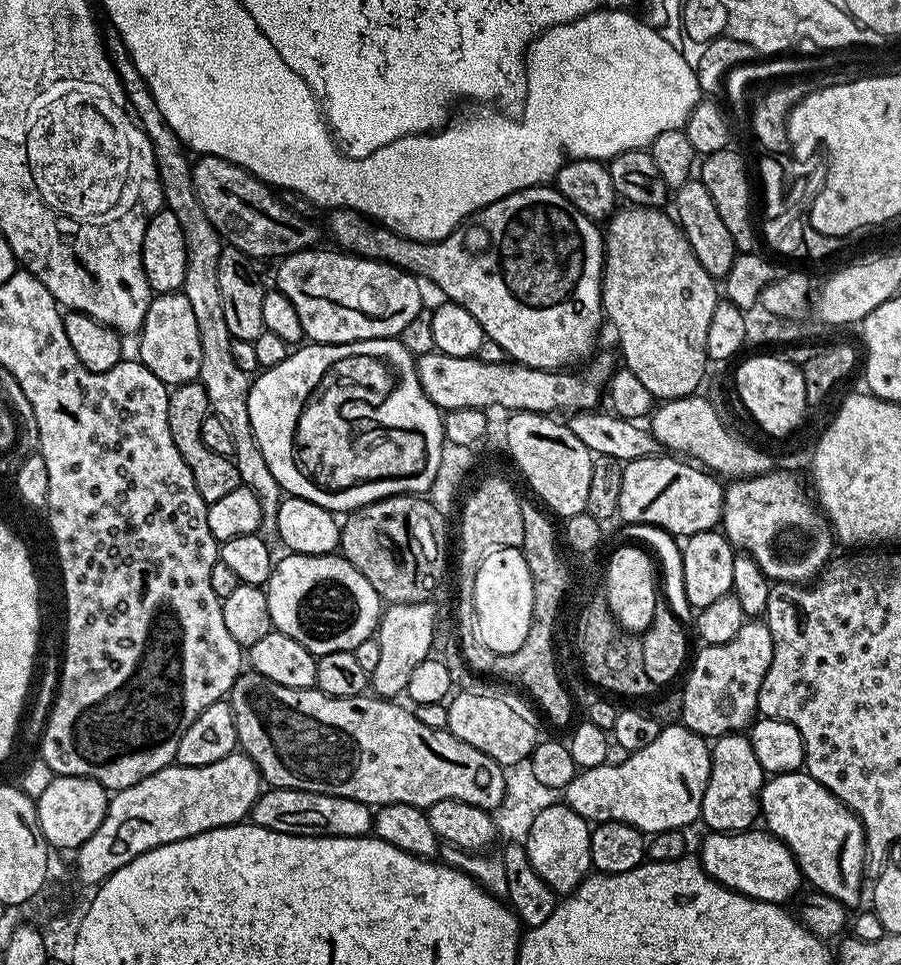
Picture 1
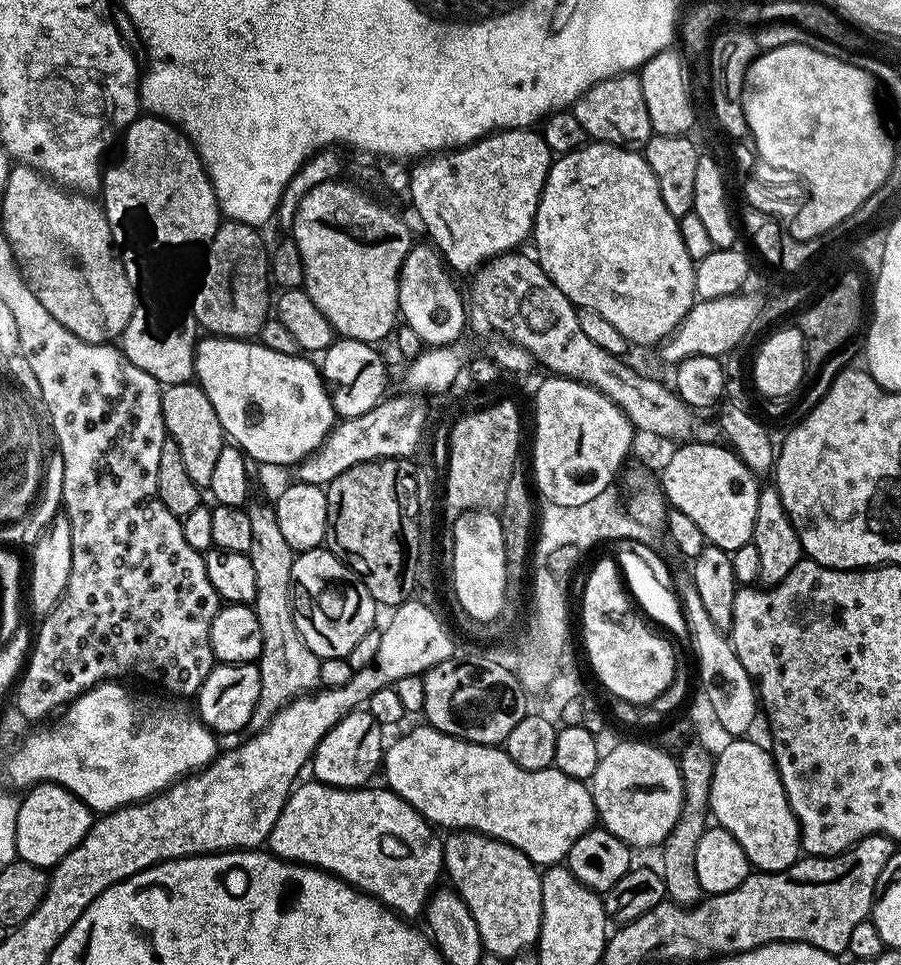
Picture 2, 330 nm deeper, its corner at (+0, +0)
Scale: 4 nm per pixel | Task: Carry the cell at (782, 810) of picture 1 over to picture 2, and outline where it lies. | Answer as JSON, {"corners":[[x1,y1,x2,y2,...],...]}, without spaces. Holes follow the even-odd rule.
{"corners":[[733,738,730,746,713,759,713,776,709,788,710,816,719,827,726,829,746,850,746,858,753,869,762,872,781,872,801,859,800,824,790,810,786,790,782,786,780,770,767,747,755,744,752,738]]}

